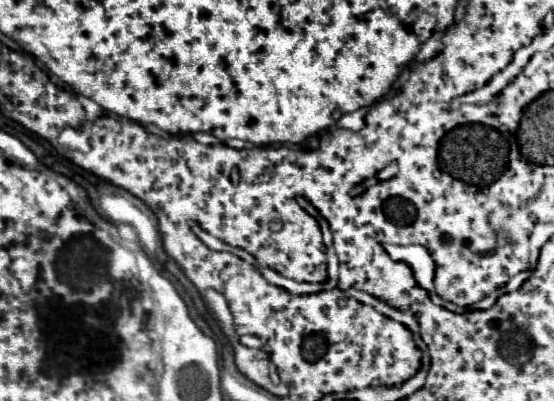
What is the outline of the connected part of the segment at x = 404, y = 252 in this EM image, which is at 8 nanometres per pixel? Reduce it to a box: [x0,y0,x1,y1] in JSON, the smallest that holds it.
[387,244,461,314]

